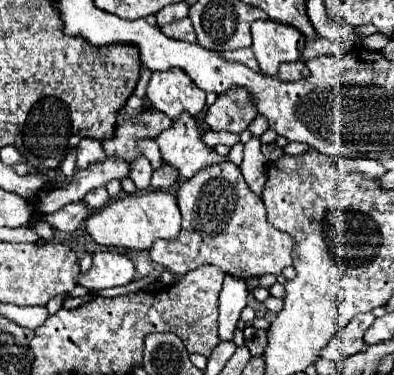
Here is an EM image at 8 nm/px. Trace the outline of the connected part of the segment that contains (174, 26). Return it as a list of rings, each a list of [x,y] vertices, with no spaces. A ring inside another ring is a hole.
[[[188,17],[184,19],[178,19],[178,21],[172,21],[164,27],[160,27],[160,31],[170,37],[170,39],[182,39],[182,41],[190,41],[190,43],[196,43],[196,33],[194,33],[194,27],[192,27],[192,21]]]

